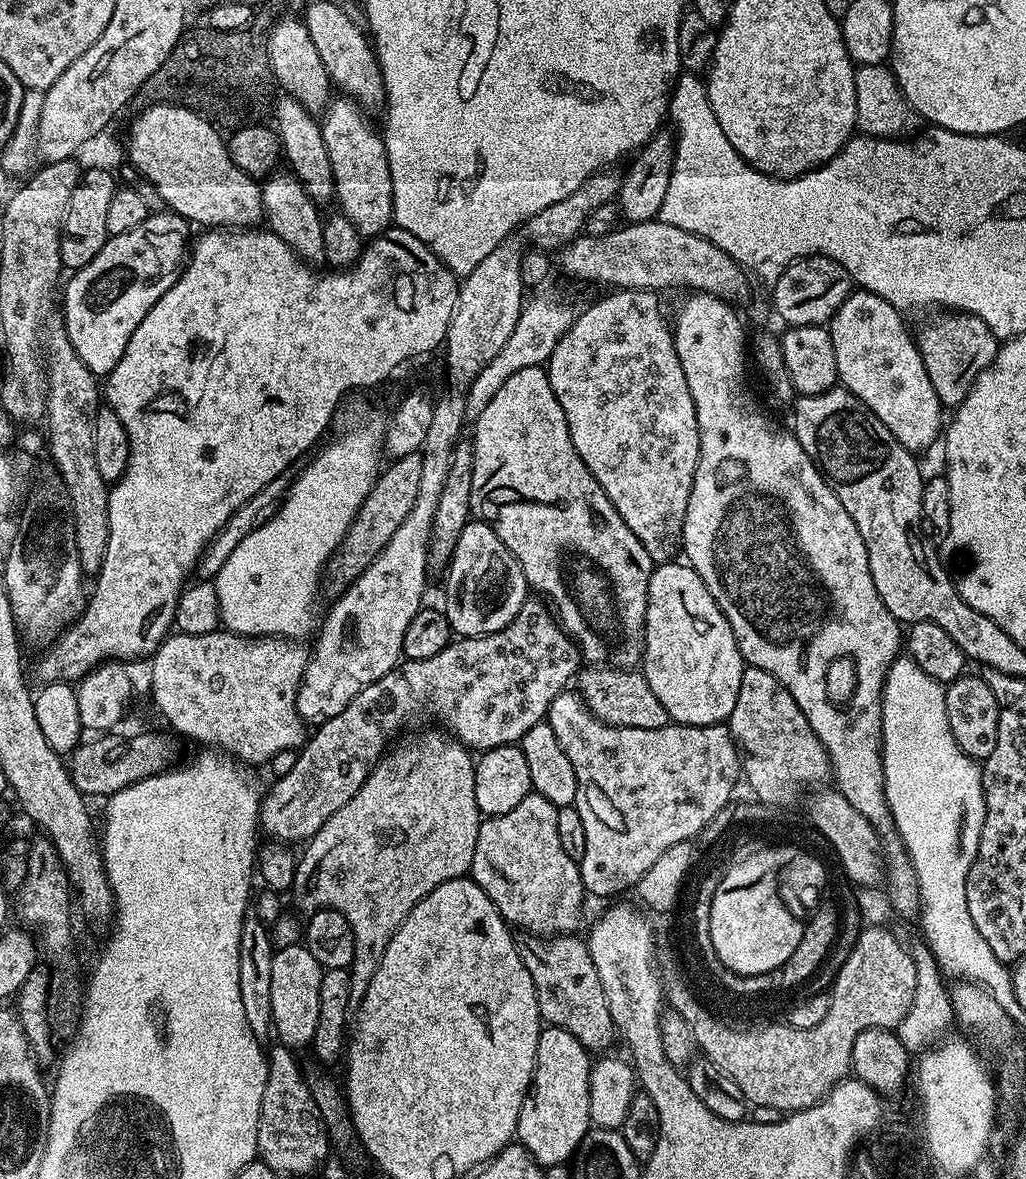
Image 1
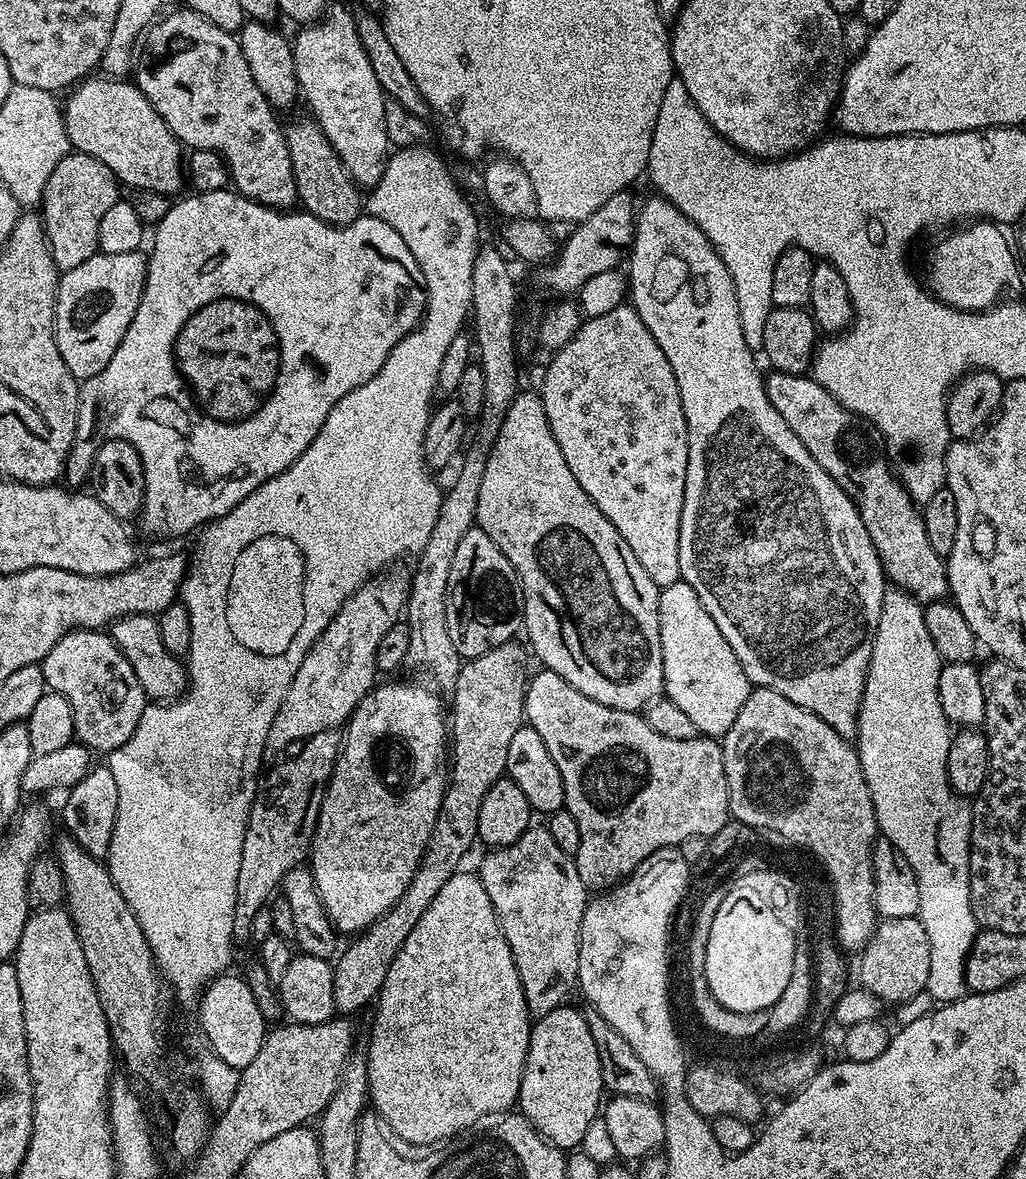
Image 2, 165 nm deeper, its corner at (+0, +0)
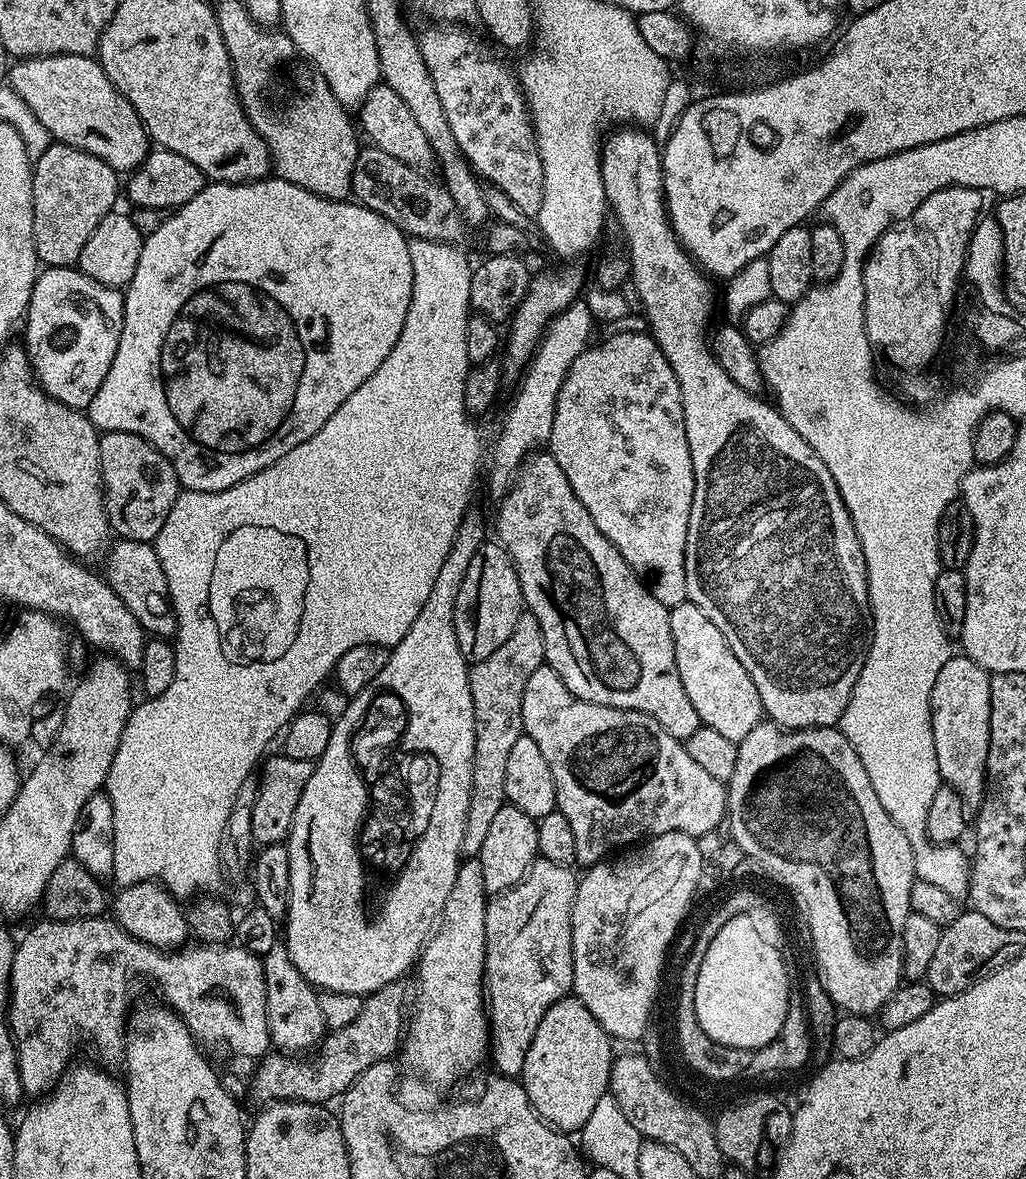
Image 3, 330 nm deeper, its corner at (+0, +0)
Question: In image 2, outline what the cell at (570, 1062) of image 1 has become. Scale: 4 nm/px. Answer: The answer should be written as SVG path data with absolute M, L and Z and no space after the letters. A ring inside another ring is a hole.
M568 1007L550 1010L550 1014L533 1023L518 1108L548 1143L561 1150L576 1150L580 1148L582 1138L586 1138L590 1122L598 1119L602 1108L600 1095L605 1095L606 1089L588 1017L583 1011L580 1013L578 1009Z

